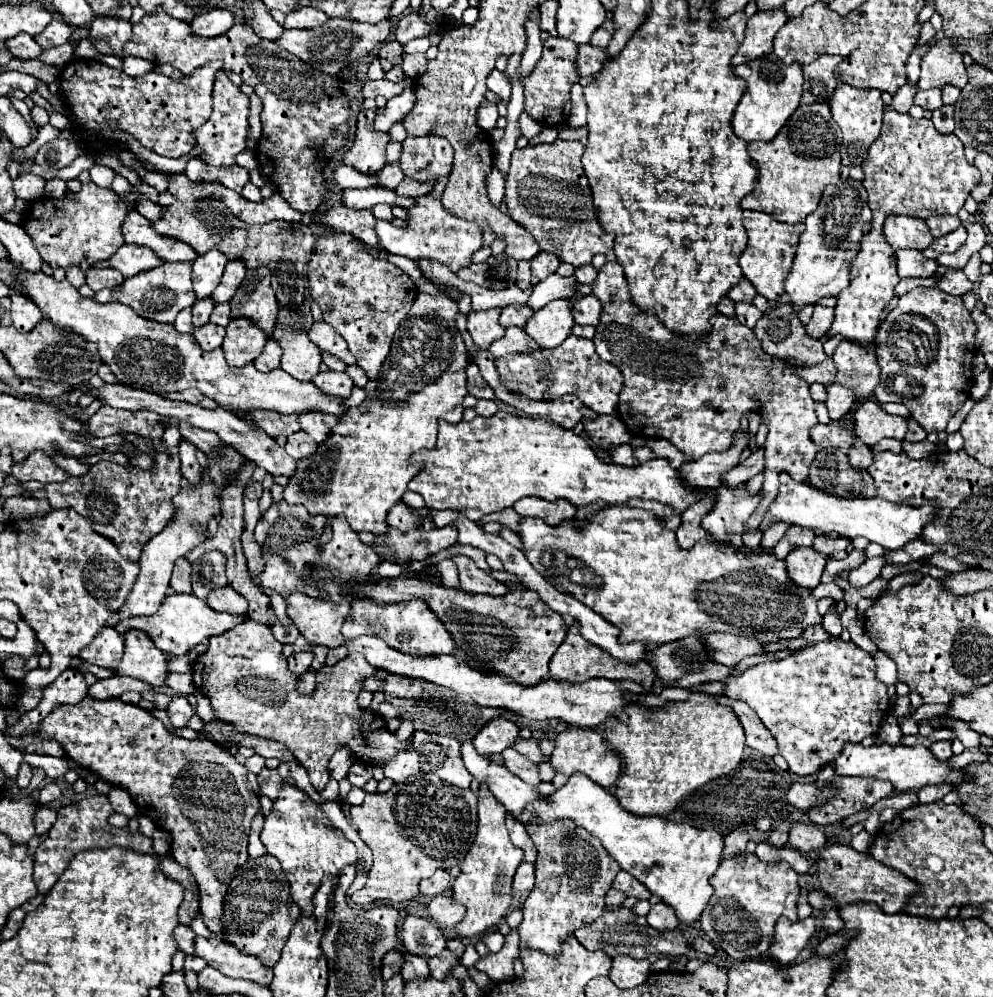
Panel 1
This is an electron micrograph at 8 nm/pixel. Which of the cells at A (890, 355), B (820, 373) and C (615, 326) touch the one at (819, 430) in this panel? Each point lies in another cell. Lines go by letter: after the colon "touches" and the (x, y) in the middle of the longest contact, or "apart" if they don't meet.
A: apart
B: apart
C: touches (811, 437)

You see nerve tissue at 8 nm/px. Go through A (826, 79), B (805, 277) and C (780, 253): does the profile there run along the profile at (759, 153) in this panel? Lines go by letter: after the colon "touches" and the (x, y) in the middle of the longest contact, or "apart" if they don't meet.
A: touches (814, 103)
B: touches (819, 200)
C: touches (772, 217)

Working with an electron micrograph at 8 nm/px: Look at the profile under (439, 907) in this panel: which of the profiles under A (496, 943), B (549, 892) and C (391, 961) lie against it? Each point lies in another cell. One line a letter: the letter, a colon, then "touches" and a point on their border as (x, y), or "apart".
A: apart
B: apart
C: apart

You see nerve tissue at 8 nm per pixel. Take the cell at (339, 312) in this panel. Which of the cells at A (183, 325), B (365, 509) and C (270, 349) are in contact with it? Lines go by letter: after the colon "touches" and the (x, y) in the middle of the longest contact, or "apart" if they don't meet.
A: apart
B: touches (393, 336)
C: apart

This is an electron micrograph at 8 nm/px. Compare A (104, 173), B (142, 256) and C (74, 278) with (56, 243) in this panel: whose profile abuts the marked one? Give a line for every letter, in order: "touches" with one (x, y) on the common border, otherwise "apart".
A: touches (100, 185)
B: touches (116, 251)
C: touches (70, 265)

